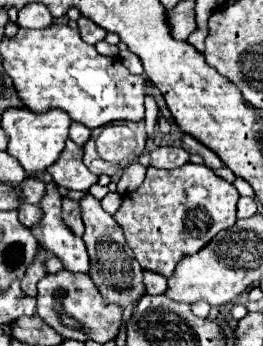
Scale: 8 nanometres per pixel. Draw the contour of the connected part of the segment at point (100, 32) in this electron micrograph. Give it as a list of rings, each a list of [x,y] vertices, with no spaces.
[[[79,16],[77,24],[79,24],[81,38],[83,38],[87,44],[97,44],[97,42],[101,42],[101,40],[107,36],[107,30],[103,30],[101,26],[97,26],[93,20],[89,20],[89,18],[85,18],[85,16]]]

